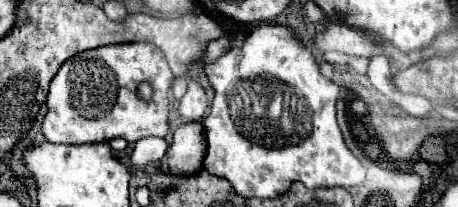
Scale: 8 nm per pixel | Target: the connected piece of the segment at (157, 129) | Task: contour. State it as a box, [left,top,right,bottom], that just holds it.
[42,43,174,143]

